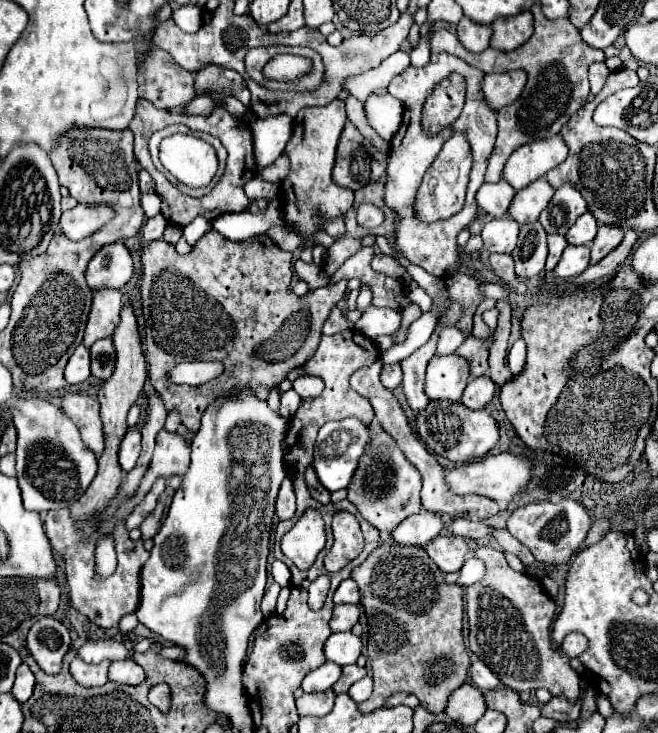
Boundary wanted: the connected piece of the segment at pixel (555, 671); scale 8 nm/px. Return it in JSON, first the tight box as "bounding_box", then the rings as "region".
{"bounding_box":[465,547,587,703],"region":[[[477,547],[473,557],[485,563],[485,577],[465,589],[465,609],[469,615],[469,649],[483,661],[501,683],[515,691],[531,691],[545,687],[551,695],[567,697],[577,703],[581,677],[569,667],[569,659],[587,650],[587,638],[578,632],[570,633],[570,641],[563,643],[563,653],[551,647],[551,619],[555,603],[543,591],[541,581],[513,571],[503,553],[491,547]]]}

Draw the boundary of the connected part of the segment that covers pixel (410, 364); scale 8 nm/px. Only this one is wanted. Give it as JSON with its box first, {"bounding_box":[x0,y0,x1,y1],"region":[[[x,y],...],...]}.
{"bounding_box":[401,335,437,413],"region":[[[433,335],[423,347],[419,347],[413,355],[409,355],[407,359],[401,361],[401,369],[403,369],[403,391],[407,395],[409,407],[413,409],[413,413],[421,413],[425,411],[429,399],[423,393],[423,379],[425,379],[425,367],[429,363],[429,359],[435,355],[435,347],[437,347],[437,335]]]}

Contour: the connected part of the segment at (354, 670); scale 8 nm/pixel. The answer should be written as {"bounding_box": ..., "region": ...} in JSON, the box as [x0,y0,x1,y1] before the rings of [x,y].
{"bounding_box":[331,665,367,695],"region":[[[347,665],[347,667],[343,667],[343,675],[339,677],[339,681],[337,681],[331,689],[333,689],[335,695],[347,693],[349,687],[351,687],[355,681],[363,679],[365,675],[367,675],[367,671],[365,671],[363,667],[359,667],[359,665]]]}

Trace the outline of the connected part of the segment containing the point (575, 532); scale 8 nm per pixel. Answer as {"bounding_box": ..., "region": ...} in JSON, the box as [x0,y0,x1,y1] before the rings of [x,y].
{"bounding_box":[507,499,593,567],"region":[[[563,499],[559,503],[531,503],[515,509],[507,519],[507,531],[515,539],[519,539],[521,545],[529,547],[539,563],[561,567],[571,561],[575,551],[579,551],[591,529],[591,523],[593,521],[581,503],[573,499]]]}

